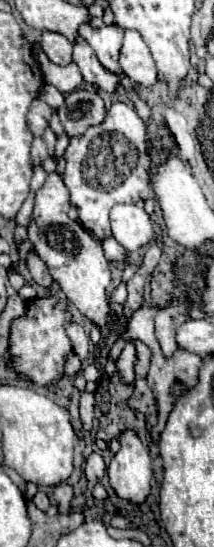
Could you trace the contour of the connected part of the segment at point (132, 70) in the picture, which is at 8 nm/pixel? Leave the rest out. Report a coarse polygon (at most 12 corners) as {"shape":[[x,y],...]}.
{"shape":[[136,31],[124,33],[122,73],[142,87],[158,81],[156,61]]}

